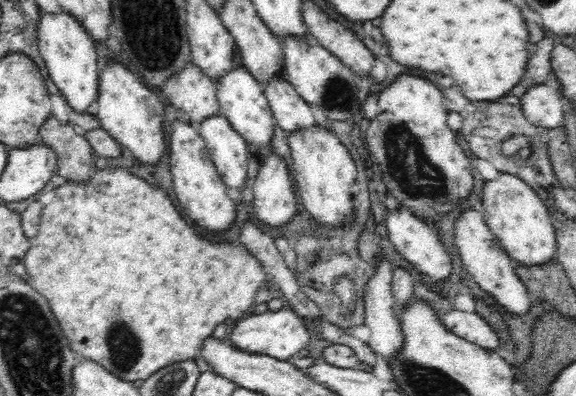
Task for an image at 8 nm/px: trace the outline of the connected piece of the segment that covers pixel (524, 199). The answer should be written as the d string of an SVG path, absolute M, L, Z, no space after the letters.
M500 170L496 179L484 180L482 191L484 219L514 261L539 264L555 257L555 230L549 207L526 180Z

